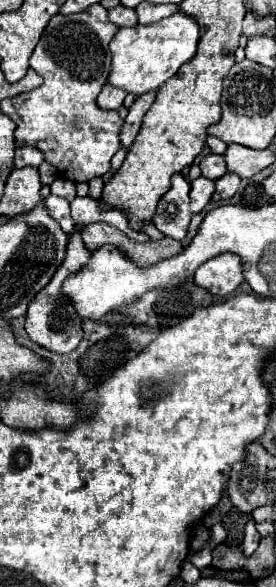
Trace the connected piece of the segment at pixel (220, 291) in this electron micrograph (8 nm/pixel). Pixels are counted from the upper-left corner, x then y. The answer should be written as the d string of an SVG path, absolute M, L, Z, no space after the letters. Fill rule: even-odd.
M224 253L214 259L208 259L196 269L194 281L196 285L208 289L212 295L230 295L244 281L240 257L236 253Z

